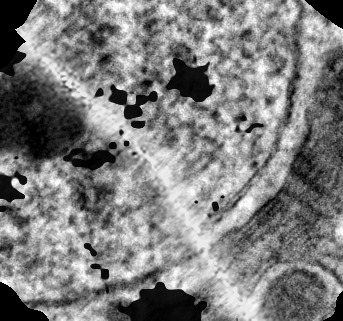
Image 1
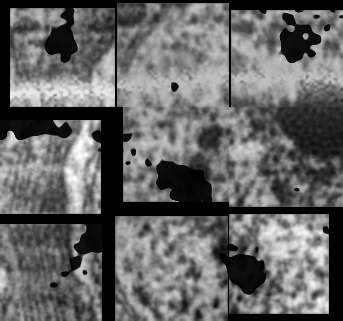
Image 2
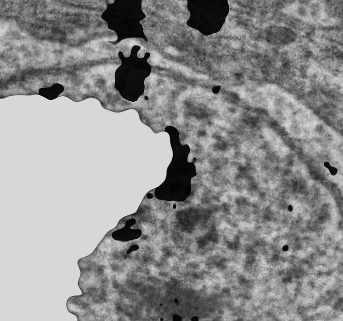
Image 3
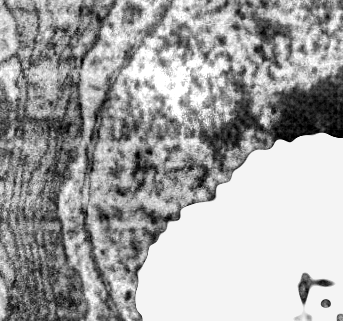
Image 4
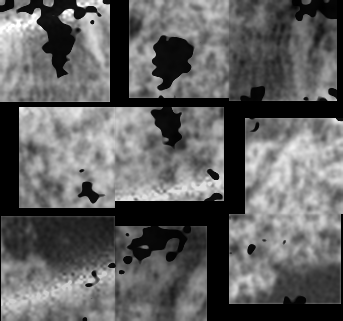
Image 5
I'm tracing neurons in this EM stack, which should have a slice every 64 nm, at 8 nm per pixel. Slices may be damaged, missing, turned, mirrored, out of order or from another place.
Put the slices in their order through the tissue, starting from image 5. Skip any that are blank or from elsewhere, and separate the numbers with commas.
5, 2, 1, 4, 3

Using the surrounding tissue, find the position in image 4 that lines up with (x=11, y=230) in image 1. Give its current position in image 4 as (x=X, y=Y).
(x=271, y=14)

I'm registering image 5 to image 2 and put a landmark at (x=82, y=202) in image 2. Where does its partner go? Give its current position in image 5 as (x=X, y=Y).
(x=298, y=80)

